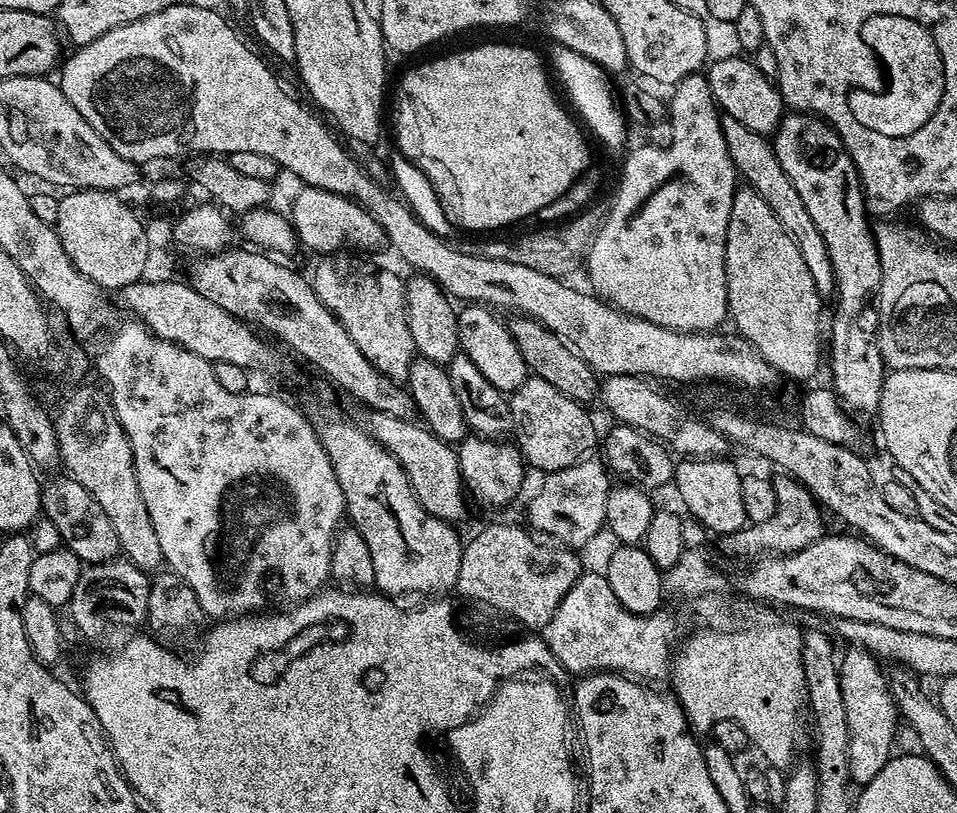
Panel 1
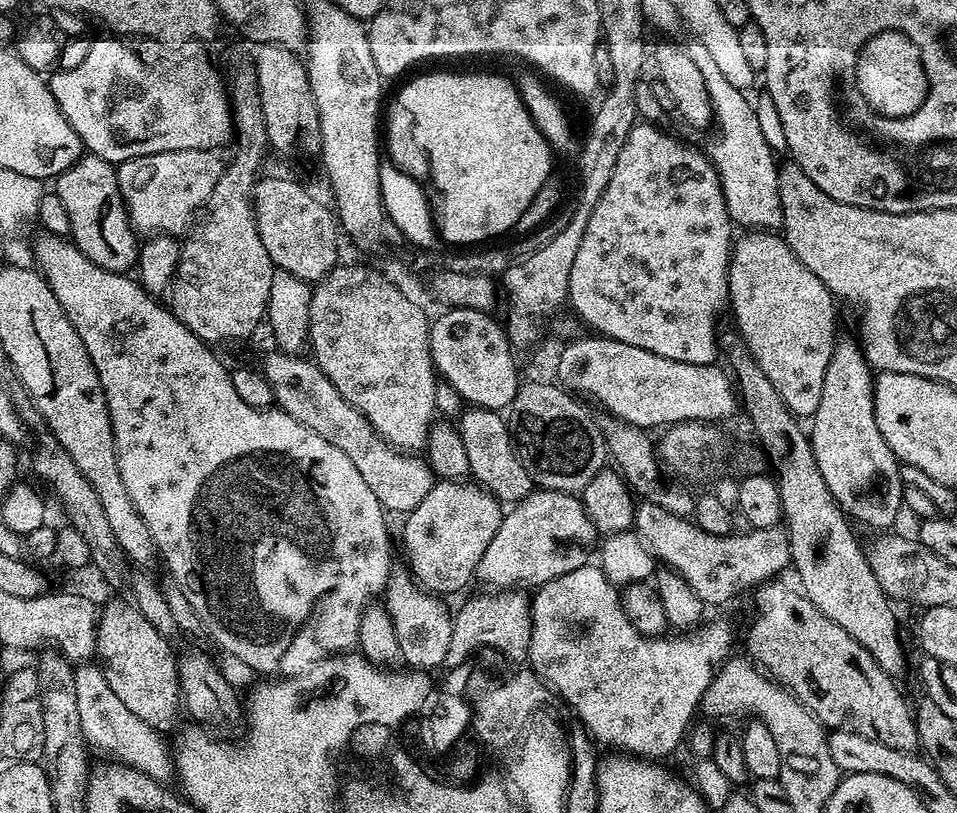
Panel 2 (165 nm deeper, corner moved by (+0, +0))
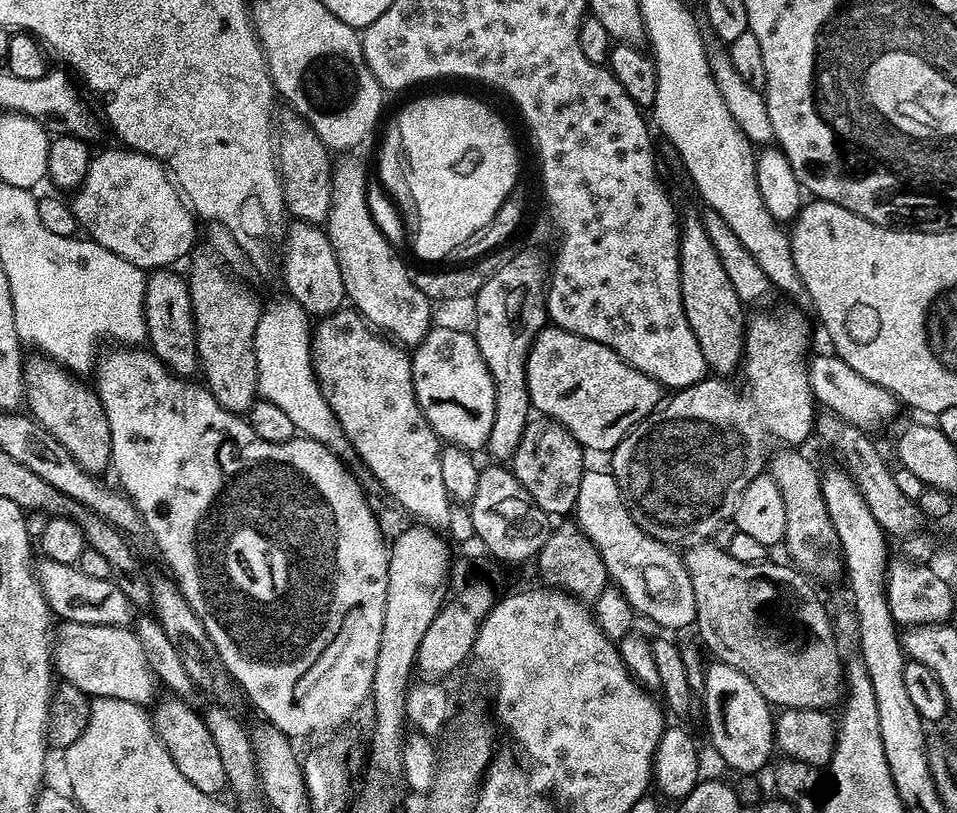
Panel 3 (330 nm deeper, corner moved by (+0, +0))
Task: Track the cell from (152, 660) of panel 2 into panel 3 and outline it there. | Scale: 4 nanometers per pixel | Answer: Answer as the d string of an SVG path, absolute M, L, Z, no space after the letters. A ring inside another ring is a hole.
M168 699L165 704L157 706L156 712L151 713L152 725L156 728L162 746L166 746L170 758L174 758L174 766L178 766L178 770L182 770L182 774L186 774L186 778L198 786L198 790L211 796L220 794L220 791L225 791L228 780L222 768L221 755L214 744L213 735L206 728L203 715L199 711L196 713L189 701Z

